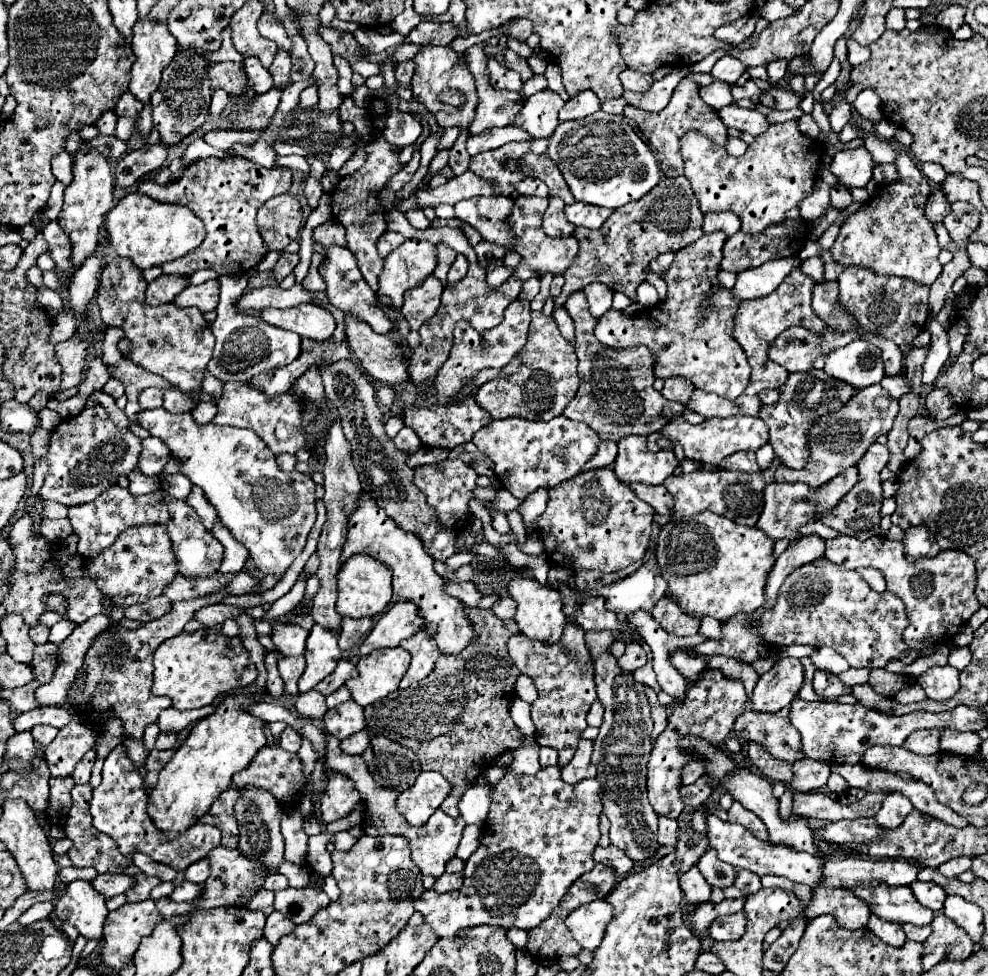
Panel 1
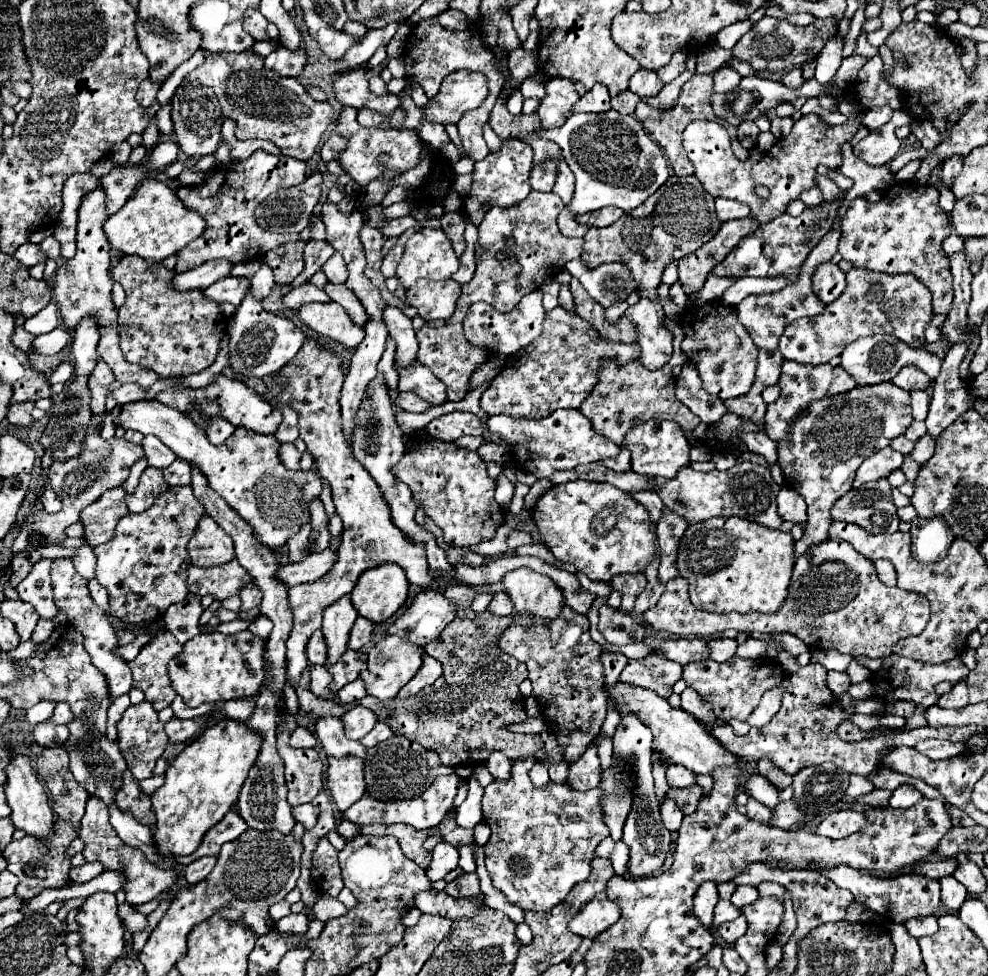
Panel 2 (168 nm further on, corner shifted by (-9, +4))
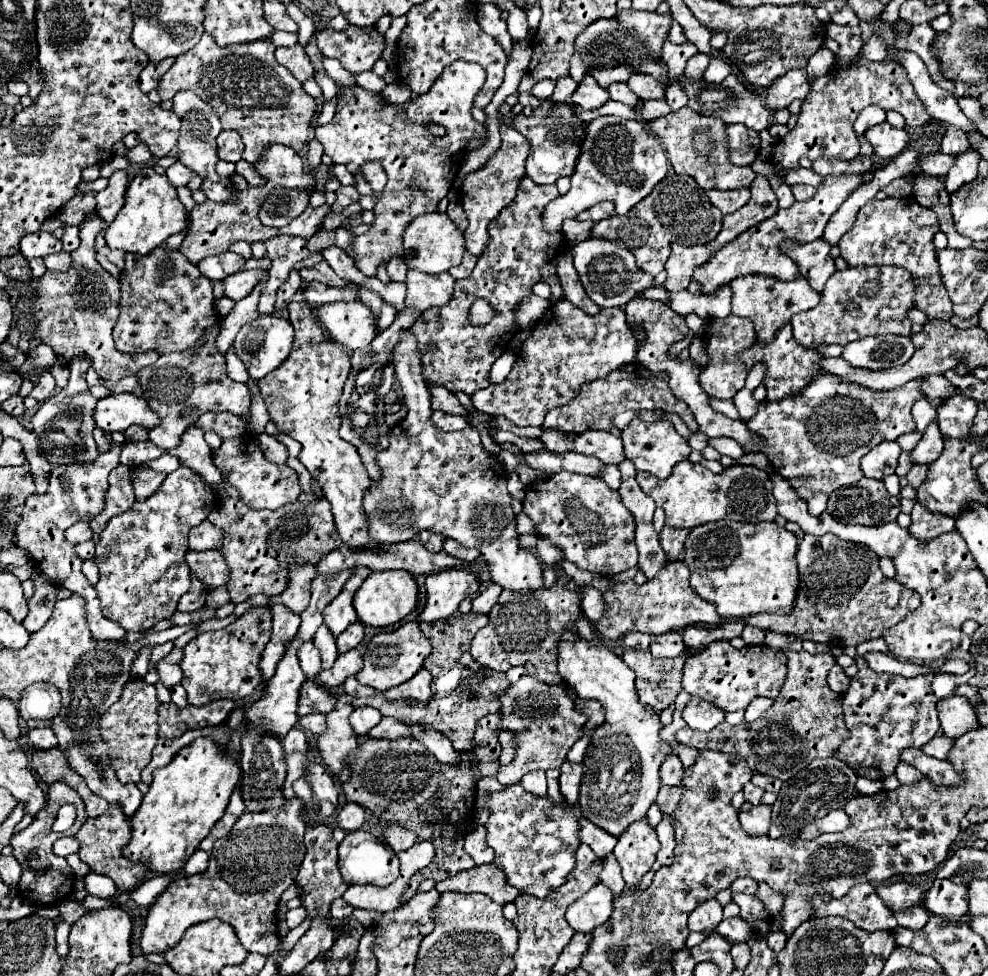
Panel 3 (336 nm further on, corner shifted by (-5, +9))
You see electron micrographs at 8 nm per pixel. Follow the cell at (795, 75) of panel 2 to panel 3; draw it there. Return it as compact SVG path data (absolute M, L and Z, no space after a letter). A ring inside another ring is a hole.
M796 68L796 70L786 72L778 80L774 80L774 84L768 86L766 106L776 112L776 110L782 110L782 108L788 108L796 98L802 100L808 92L810 92L808 72Z

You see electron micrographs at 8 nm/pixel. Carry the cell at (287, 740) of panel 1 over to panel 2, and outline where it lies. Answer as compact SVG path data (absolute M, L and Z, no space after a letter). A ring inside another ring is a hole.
M296 727L296 731L290 737L290 745L292 747L316 747L318 739L306 727Z

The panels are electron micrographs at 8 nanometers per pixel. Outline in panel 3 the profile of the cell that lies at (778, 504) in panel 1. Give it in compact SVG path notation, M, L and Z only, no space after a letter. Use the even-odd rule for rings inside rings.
M882 442L878 444L870 454L862 458L862 472L866 478L884 478L888 474L894 474L894 468L898 464L900 456L898 442Z

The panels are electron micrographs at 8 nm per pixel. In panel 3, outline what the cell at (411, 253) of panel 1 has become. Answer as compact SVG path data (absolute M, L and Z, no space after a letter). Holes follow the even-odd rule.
M434 212L434 214L420 214L408 224L404 232L404 250L406 250L408 268L418 268L428 274L438 274L462 262L466 244L462 230L458 230L458 226L446 214Z

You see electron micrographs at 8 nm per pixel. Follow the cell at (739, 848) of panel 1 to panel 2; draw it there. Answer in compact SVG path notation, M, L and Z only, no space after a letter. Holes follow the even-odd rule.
M836 865L834 869L818 869L818 875L834 881L838 887L848 889L856 901L866 905L878 915L890 917L894 923L906 923L912 917L922 917L922 915L934 915L940 907L940 885L934 879L922 877L922 875L898 875L898 877L874 877L870 873L854 871L846 865Z

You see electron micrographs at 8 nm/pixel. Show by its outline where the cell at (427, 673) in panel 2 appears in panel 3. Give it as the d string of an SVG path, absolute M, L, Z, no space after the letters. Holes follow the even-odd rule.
M422 668L412 680L408 680L402 686L394 686L390 690L384 692L386 700L416 700L416 702L428 702L432 692L430 692L430 682L432 682L432 674Z

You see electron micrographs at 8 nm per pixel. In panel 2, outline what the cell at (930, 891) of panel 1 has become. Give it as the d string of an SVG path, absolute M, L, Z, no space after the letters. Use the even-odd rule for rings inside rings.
M942 877L942 879L938 879L938 883L940 883L940 889L942 889L942 903L948 909L958 911L962 907L964 899L968 897L962 883L958 883L954 877Z

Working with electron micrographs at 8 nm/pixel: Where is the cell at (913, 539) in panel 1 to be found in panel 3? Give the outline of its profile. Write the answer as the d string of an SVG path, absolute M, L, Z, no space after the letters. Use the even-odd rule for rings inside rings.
M914 504L912 508L912 526L910 526L910 534L918 540L934 540L938 538L940 534L946 534L946 532L952 532L954 530L954 520L946 514L936 514L936 512L930 512L928 508L924 508L922 504Z

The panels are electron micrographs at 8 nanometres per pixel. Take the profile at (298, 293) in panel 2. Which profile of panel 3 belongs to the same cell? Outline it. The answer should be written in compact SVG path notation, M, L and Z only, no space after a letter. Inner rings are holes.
M312 282L304 288L302 294L312 308L318 308L322 304L332 304L332 302L356 302L358 300L358 286L348 284L346 288L330 288L320 282Z

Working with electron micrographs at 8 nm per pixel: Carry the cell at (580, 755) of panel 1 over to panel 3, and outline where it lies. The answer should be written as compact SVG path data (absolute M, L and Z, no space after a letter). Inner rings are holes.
M564 762L560 768L560 792L568 804L578 802L578 790L582 780L582 764Z

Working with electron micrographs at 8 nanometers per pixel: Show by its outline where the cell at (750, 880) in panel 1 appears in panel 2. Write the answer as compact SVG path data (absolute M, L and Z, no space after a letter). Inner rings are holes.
M760 883L758 887L758 893L764 897L764 895L774 895L774 897L778 897L778 899L782 899L784 897L784 893L782 893L782 885L778 885L778 883Z

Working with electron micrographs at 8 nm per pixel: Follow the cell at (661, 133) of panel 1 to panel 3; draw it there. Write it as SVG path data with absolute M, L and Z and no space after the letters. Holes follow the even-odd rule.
M682 108L682 110L676 110L676 112L670 112L668 116L664 118L658 118L658 120L652 120L650 122L650 130L656 138L660 138L660 142L664 144L666 148L666 154L672 162L672 168L676 170L676 174L688 174L692 176L698 186L702 190L712 190L712 188L718 188L718 190L734 190L734 188L746 188L752 184L752 180L756 178L754 170L752 168L742 168L742 166L734 166L728 162L726 158L726 152L728 152L728 142L726 142L726 124L714 116L702 116L690 108ZM696 130L704 130L704 132L710 132L710 136L714 138L714 152L710 152L710 156L702 156L698 152L694 152L694 142L692 142L692 134Z

